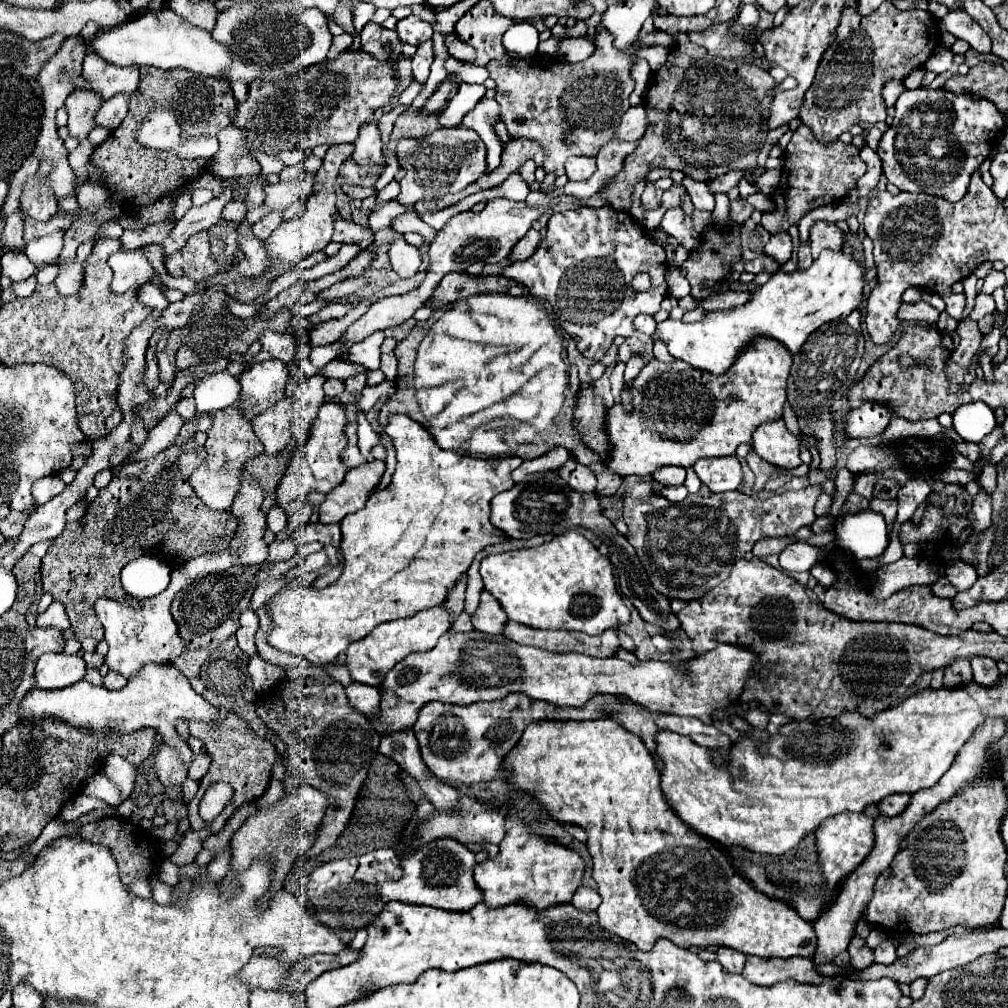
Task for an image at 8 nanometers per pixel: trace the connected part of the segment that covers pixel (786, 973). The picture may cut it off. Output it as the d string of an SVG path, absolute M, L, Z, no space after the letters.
M750 958L746 960L742 976L756 986L772 986L784 980L796 980L800 984L822 984L824 976L816 970L812 958Z

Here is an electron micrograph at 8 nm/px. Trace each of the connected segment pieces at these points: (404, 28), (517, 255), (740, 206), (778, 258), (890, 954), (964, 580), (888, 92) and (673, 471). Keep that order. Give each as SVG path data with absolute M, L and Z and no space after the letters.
M410 14L408 18L398 20L398 24L396 24L396 32L398 32L398 36L400 36L402 42L412 44L412 46L418 46L418 44L430 40L432 34L434 34L432 26L430 26L428 22L424 22L424 20L416 18L414 14Z
M532 228L512 250L510 250L510 254L508 254L508 260L510 262L518 262L518 260L526 260L526 258L530 258L532 254L534 254L534 250L536 250L536 246L538 246L538 240L540 240L540 234Z
M742 198L732 200L732 202L730 202L730 220L736 222L736 224L742 224L746 218L750 218L752 210L754 210L754 208L752 208L746 200L742 200Z
M786 232L774 234L770 238L770 242L764 246L764 254L770 256L780 266L786 264L790 260L790 256L792 256L792 240L790 240L790 236Z
M884 940L884 942L874 950L874 954L876 954L876 962L878 962L878 964L890 964L890 962L896 960L896 948L894 948L894 944L892 944L890 940Z
M958 560L952 566L948 566L946 578L956 588L956 592L962 592L962 590L968 590L976 582L978 574L976 574L976 570L970 564L964 564L962 560Z
M888 82L888 84L884 86L882 96L884 96L884 100L886 100L888 110L894 108L894 102L898 100L898 96L900 96L902 92L904 92L904 84L902 84L902 82Z
M664 466L662 470L658 470L658 474L652 474L652 478L654 478L658 484L664 484L664 486L684 484L686 470L682 470L680 466Z

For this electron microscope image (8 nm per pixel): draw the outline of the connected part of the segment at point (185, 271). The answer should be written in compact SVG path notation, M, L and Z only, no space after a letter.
M188 240L178 256L168 256L164 266L170 276L188 276L192 280L206 278L208 272L214 272L214 258L210 256L208 240Z

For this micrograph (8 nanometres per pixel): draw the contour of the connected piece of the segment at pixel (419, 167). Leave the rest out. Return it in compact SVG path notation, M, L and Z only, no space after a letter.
M440 128L422 138L402 138L396 144L396 158L400 168L406 170L400 180L402 192L396 198L400 204L416 204L420 198L432 200L460 192L486 172L486 146L470 128Z

